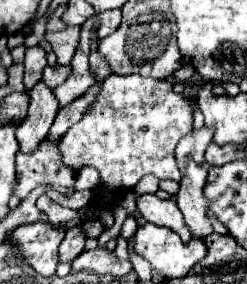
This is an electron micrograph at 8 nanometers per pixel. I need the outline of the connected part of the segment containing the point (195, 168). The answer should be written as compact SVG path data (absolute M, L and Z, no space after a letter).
M188 159L186 171L180 179L180 189L176 193L176 203L184 215L186 225L198 237L206 237L210 233L228 233L228 229L210 211L210 203L204 197L206 175L206 167L196 165L192 159Z

